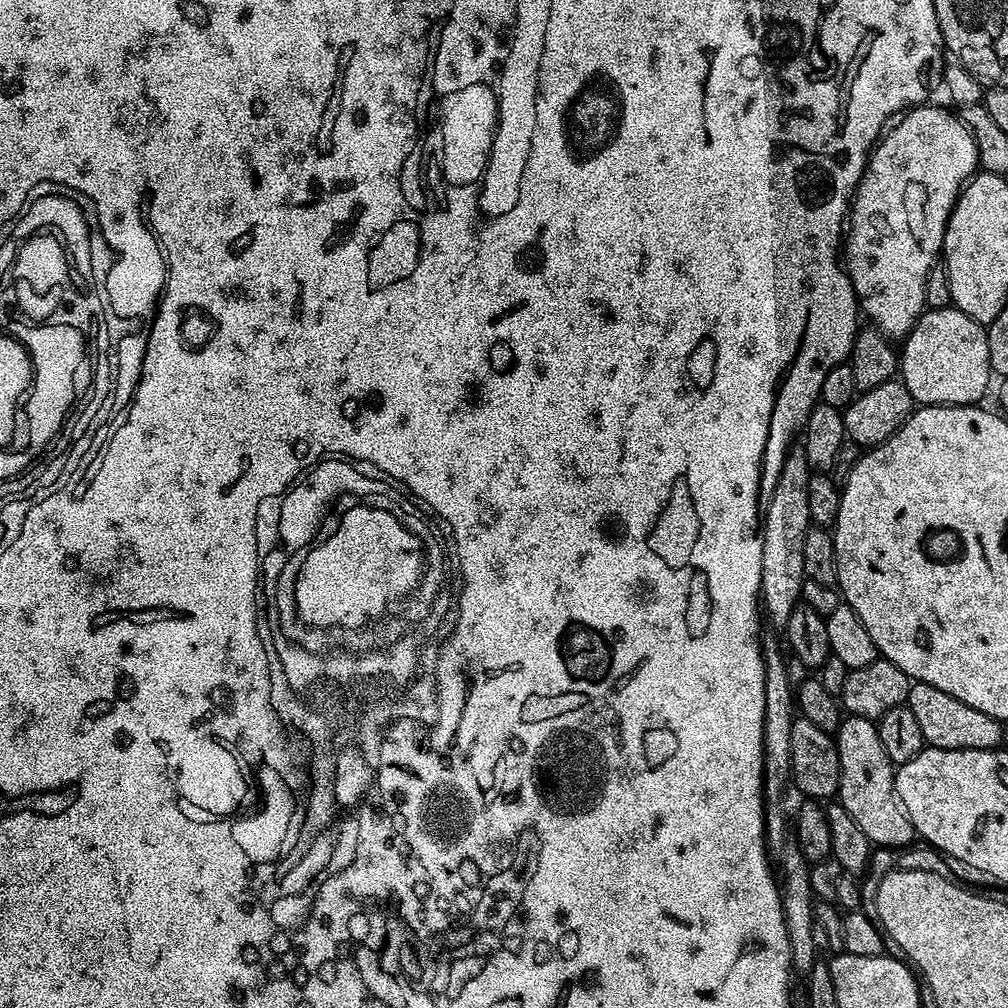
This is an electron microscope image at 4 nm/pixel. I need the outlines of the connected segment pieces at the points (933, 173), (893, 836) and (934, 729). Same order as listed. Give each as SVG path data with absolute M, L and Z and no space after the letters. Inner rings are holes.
M917 106L905 111L883 133L882 139L870 153L864 177L850 205L850 227L846 232L846 271L863 315L865 312L877 330L889 338L907 336L925 312L926 282L930 270L937 267L944 251L948 219L956 200L968 181L976 175L980 163L972 132L964 125L963 119L957 113L955 116L944 108L932 107Z
M845 715L840 728L834 733L836 749L840 758L840 790L838 802L858 822L858 827L866 838L872 840L873 845L884 848L896 848L903 850L917 839L916 827L910 822L906 810L896 793L896 768L892 760L886 754L886 746L882 746L880 729L875 723L861 716Z
M913 683L908 695L908 708L914 710L914 718L922 730L925 745L942 750L996 750L1004 740L1005 725L990 714L982 714L982 710L974 710L974 706L966 706L966 702L958 702L954 694L946 694L946 690L938 690L938 686Z

